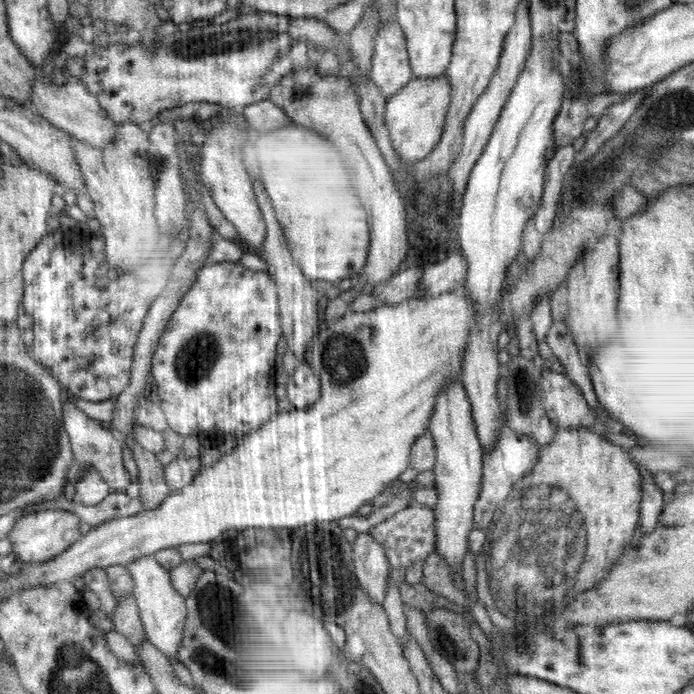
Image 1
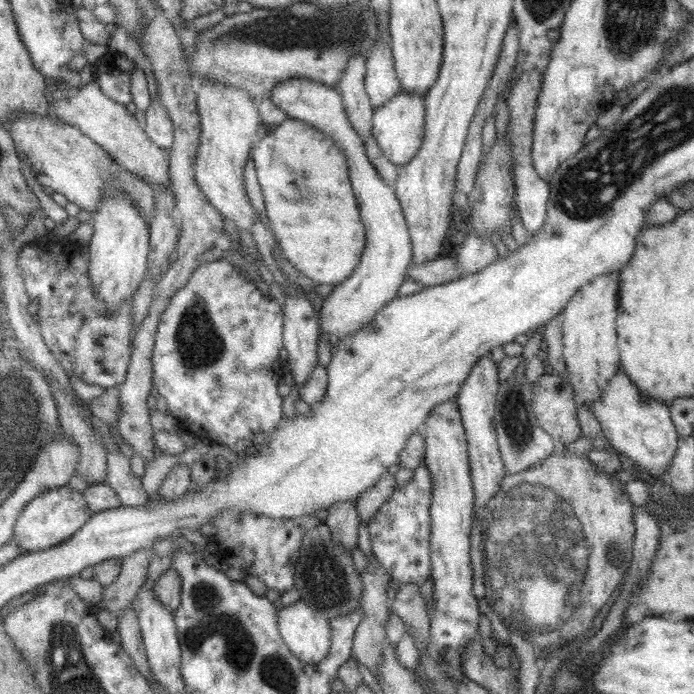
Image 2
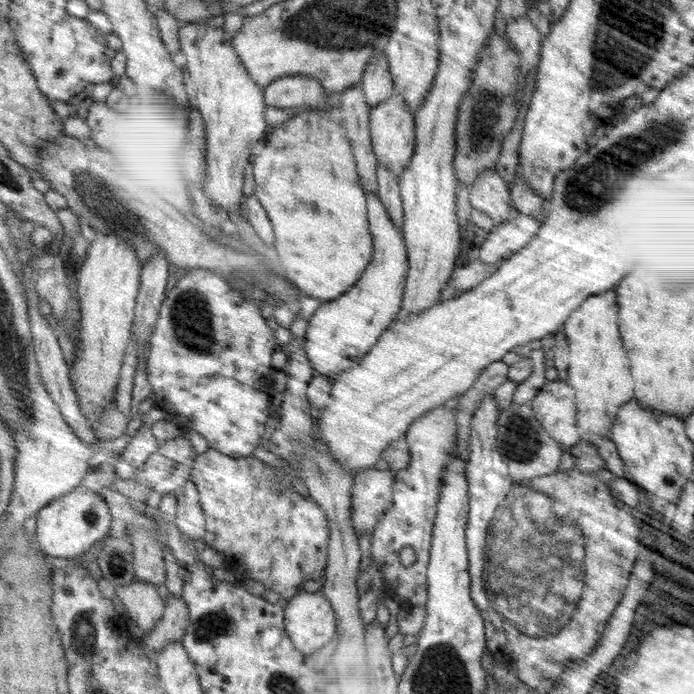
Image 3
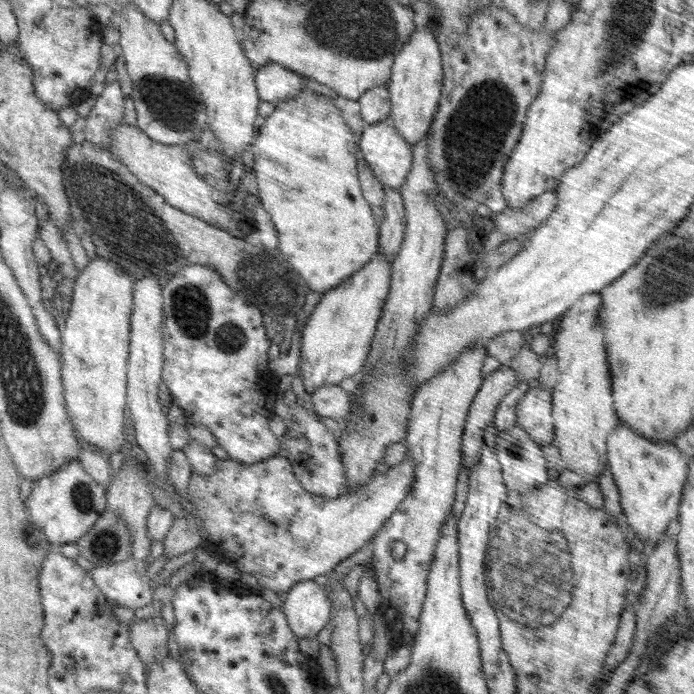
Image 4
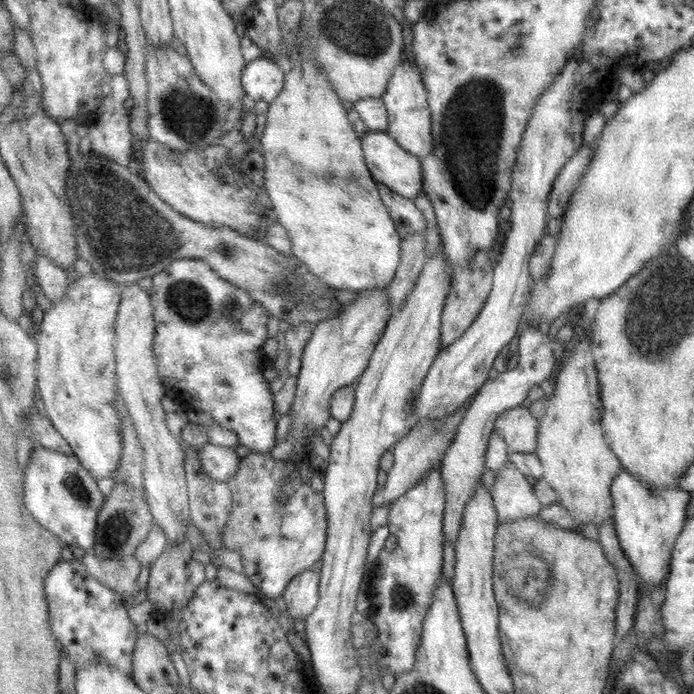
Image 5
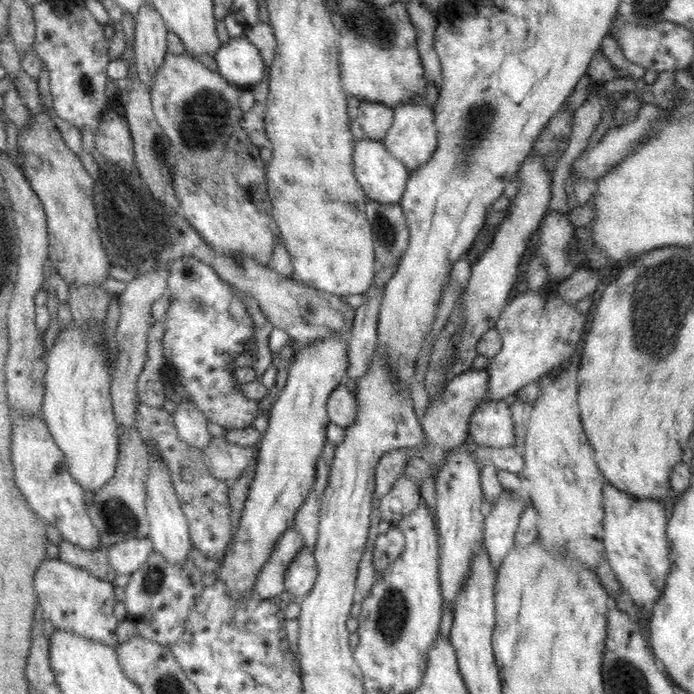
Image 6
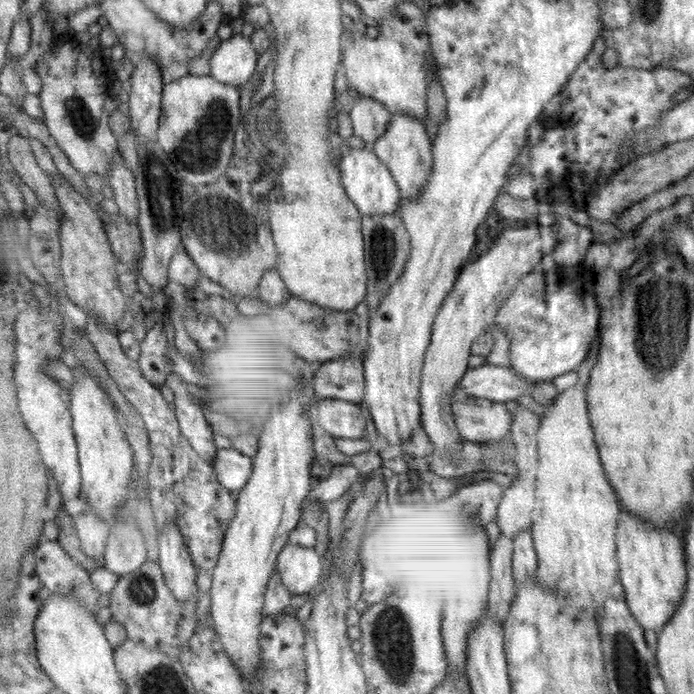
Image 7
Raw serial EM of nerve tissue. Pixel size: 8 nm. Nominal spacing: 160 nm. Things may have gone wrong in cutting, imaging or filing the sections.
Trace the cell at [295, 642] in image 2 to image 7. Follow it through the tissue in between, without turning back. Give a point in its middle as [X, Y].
[298, 566]

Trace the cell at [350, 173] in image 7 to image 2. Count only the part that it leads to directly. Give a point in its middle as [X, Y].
[398, 126]

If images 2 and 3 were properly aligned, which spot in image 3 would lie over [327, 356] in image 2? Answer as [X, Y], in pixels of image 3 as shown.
[324, 361]

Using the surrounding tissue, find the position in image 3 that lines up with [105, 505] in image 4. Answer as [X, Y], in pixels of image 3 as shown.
[112, 514]

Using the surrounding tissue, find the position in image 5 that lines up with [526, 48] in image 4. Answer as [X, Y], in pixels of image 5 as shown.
[518, 38]

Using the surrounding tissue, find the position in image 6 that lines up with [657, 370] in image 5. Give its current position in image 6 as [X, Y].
[652, 346]

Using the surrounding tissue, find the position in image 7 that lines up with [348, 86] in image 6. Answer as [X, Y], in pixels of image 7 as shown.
[345, 81]

